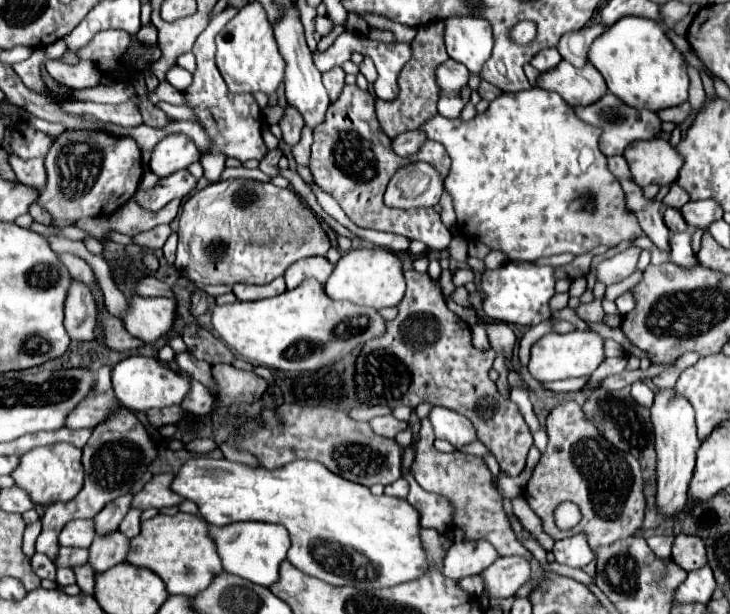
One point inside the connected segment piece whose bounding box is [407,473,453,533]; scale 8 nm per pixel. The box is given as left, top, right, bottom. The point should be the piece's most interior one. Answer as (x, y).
(434, 511)

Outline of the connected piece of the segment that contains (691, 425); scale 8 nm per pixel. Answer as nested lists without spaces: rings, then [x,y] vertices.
[[[661,389],[655,393],[651,407],[651,419],[655,429],[655,451],[659,457],[657,463],[657,505],[663,513],[677,513],[687,501],[689,481],[695,469],[695,453],[701,445],[695,425],[695,409],[687,397],[679,395],[675,389]]]

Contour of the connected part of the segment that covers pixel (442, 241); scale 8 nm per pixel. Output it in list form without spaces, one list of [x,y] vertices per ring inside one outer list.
[[[345,85],[339,99],[329,107],[321,129],[313,131],[311,163],[309,169],[315,177],[315,183],[329,193],[347,217],[357,227],[389,231],[403,235],[409,241],[421,241],[429,251],[447,249],[451,233],[441,223],[439,213],[429,209],[391,209],[383,203],[383,193],[387,181],[393,173],[411,163],[409,159],[397,157],[391,151],[391,139],[381,131],[375,117],[375,97],[367,91],[361,91],[357,85]]]

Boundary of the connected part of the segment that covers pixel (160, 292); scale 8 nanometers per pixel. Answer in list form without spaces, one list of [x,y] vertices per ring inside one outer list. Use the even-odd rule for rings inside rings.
[[[143,277],[135,283],[133,291],[141,297],[173,297],[171,289],[155,277]]]

